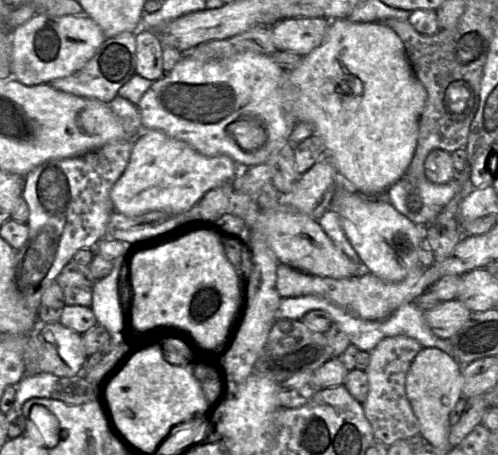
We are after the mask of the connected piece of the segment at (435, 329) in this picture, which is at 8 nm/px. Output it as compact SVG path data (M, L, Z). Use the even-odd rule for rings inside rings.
M458 299L441 301L434 307L425 311L424 317L431 331L440 338L450 338L464 327L471 316L469 310L462 301Z

